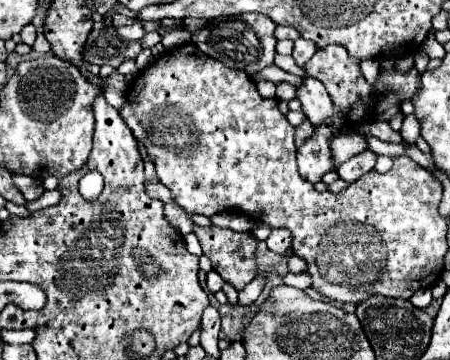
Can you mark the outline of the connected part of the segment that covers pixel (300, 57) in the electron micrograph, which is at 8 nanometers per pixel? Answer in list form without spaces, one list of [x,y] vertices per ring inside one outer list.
[[[296,39],[294,41],[294,51],[292,51],[292,57],[294,57],[294,61],[296,61],[296,65],[298,67],[306,67],[306,63],[310,61],[310,57],[316,53],[316,45],[314,43],[310,43],[310,41],[306,41],[306,39]]]

